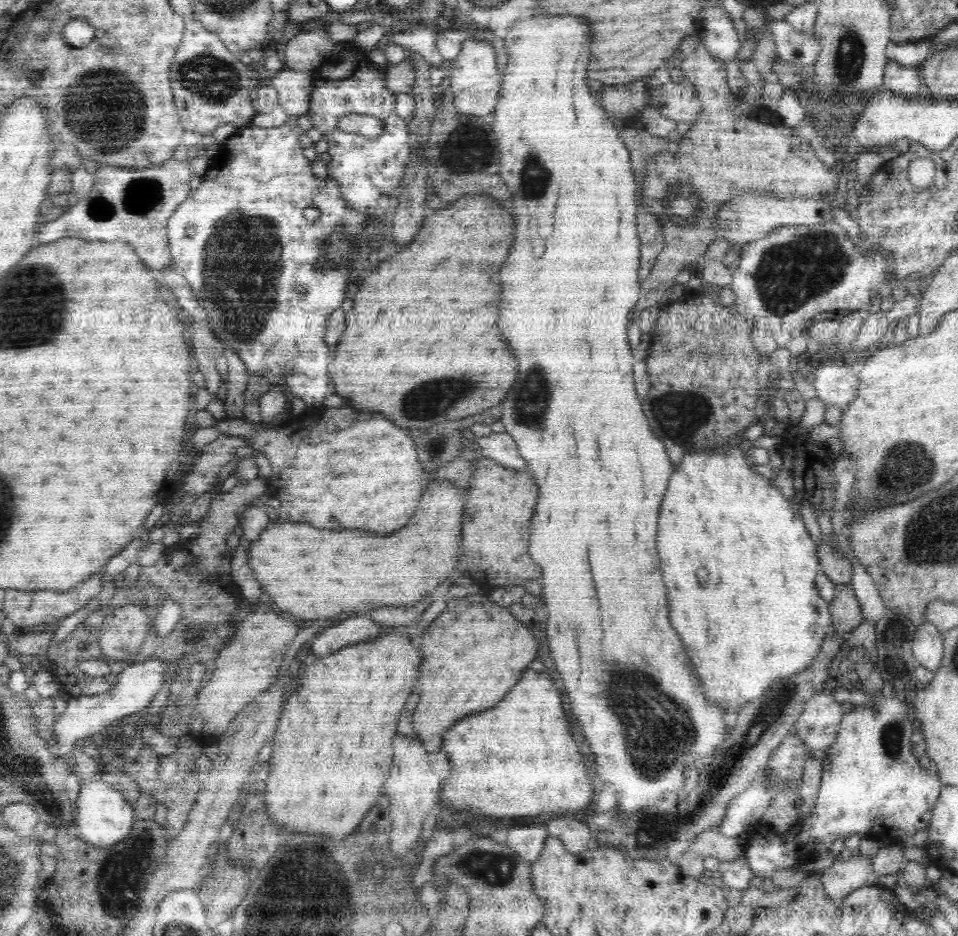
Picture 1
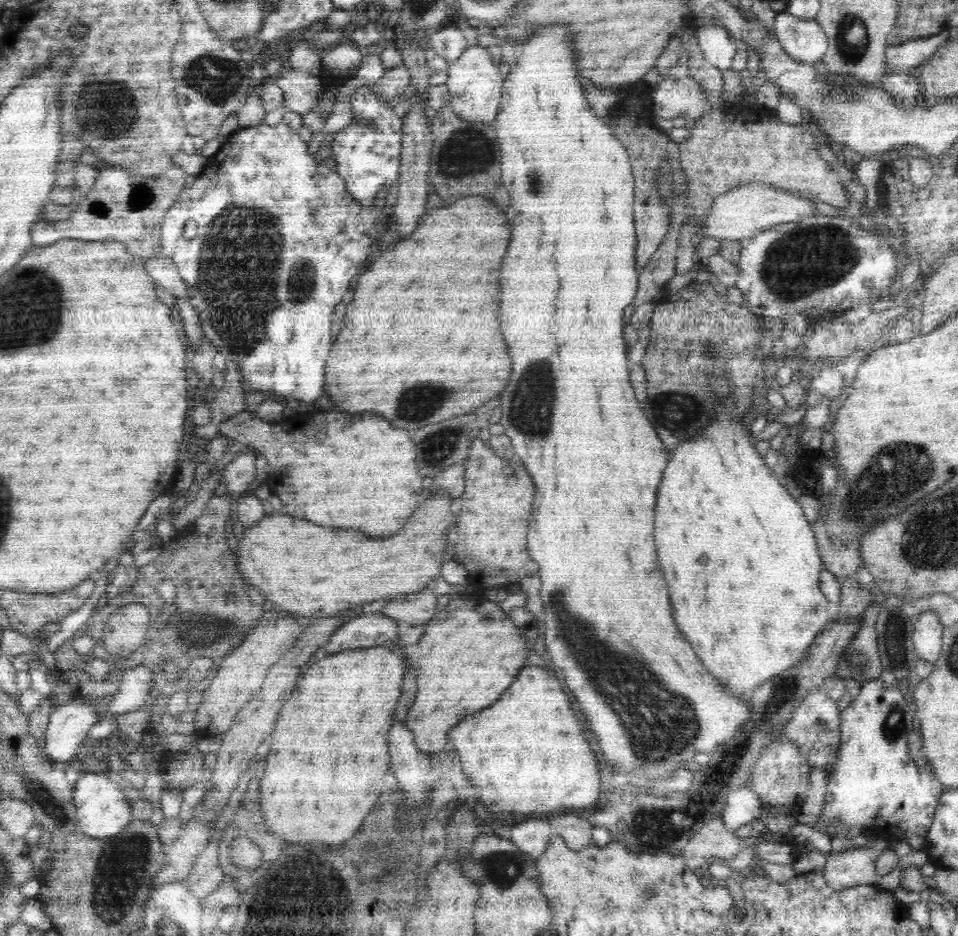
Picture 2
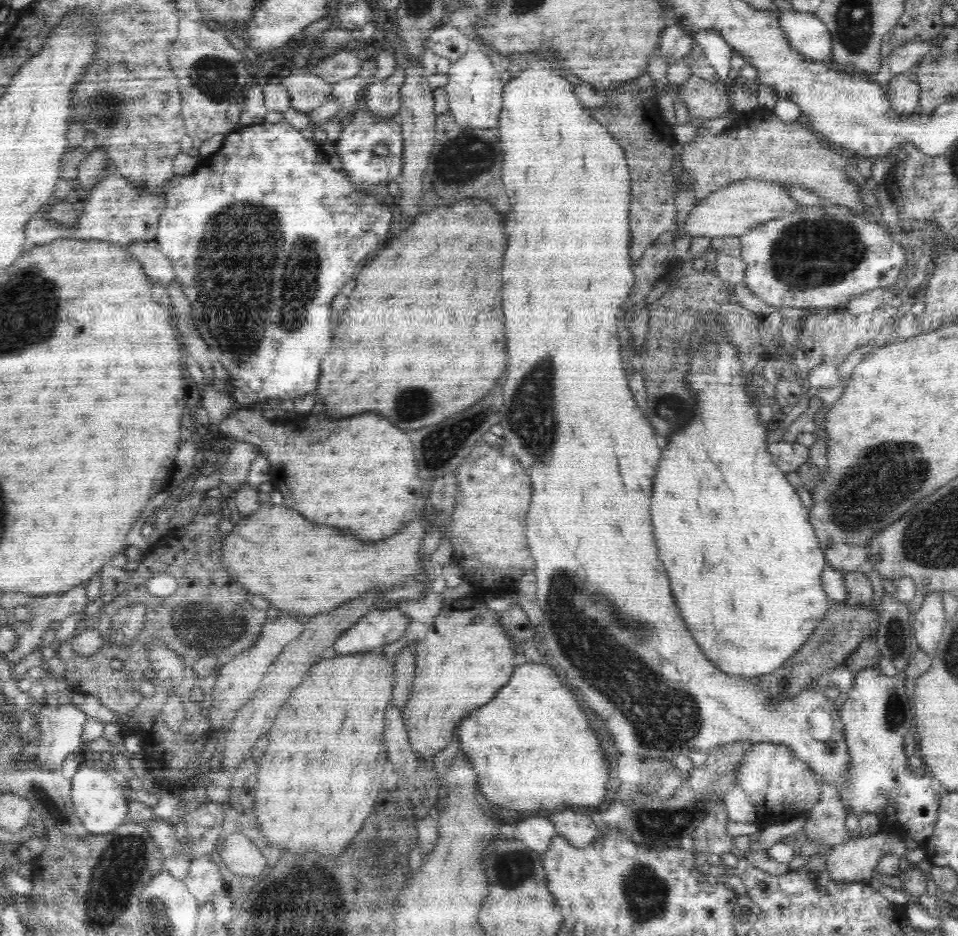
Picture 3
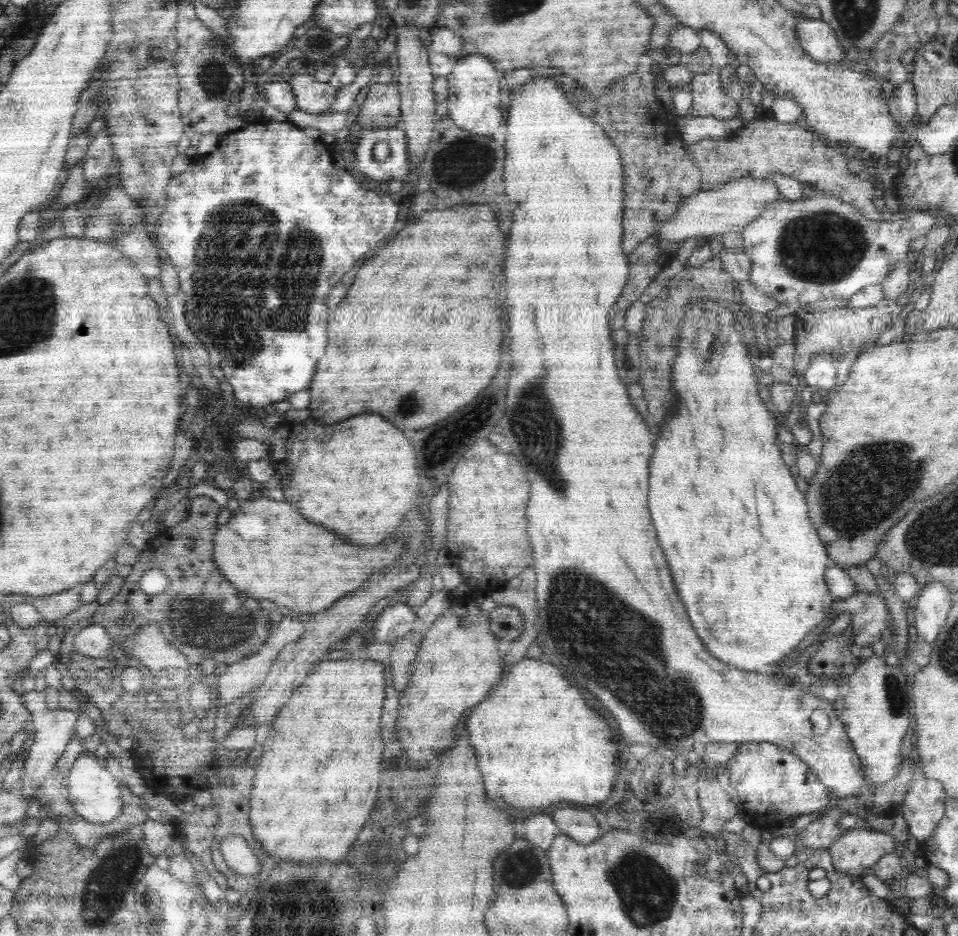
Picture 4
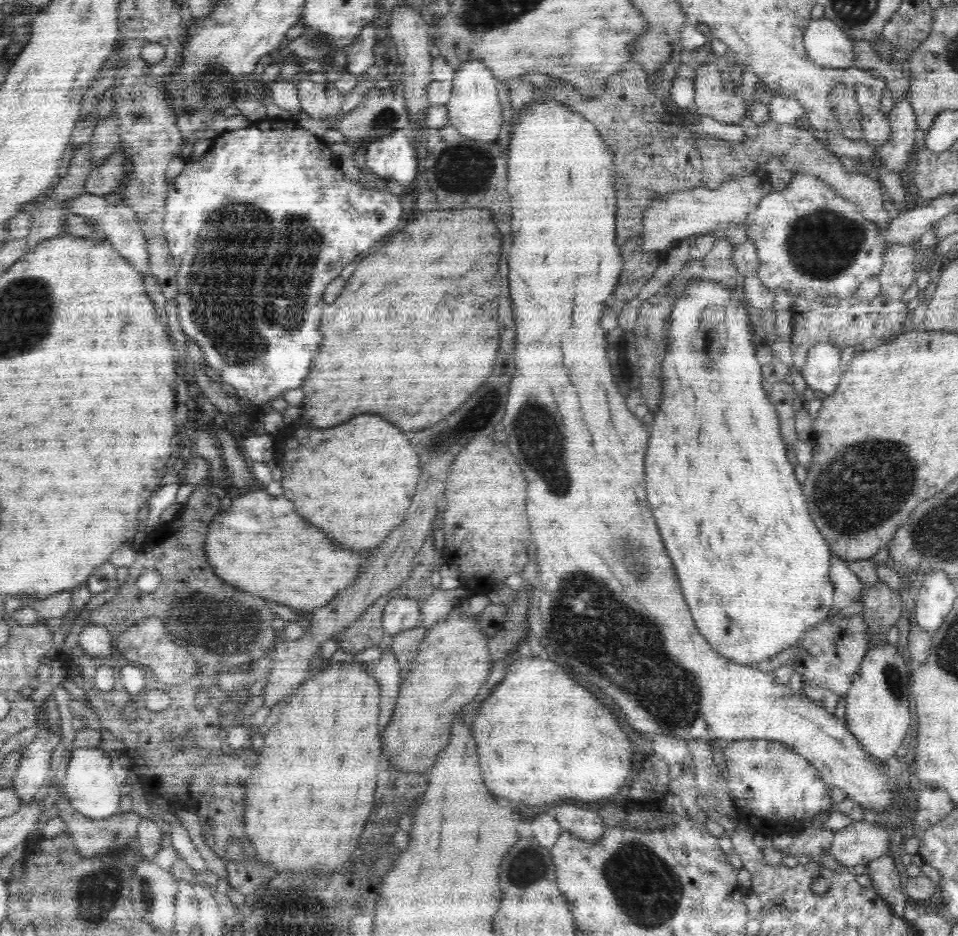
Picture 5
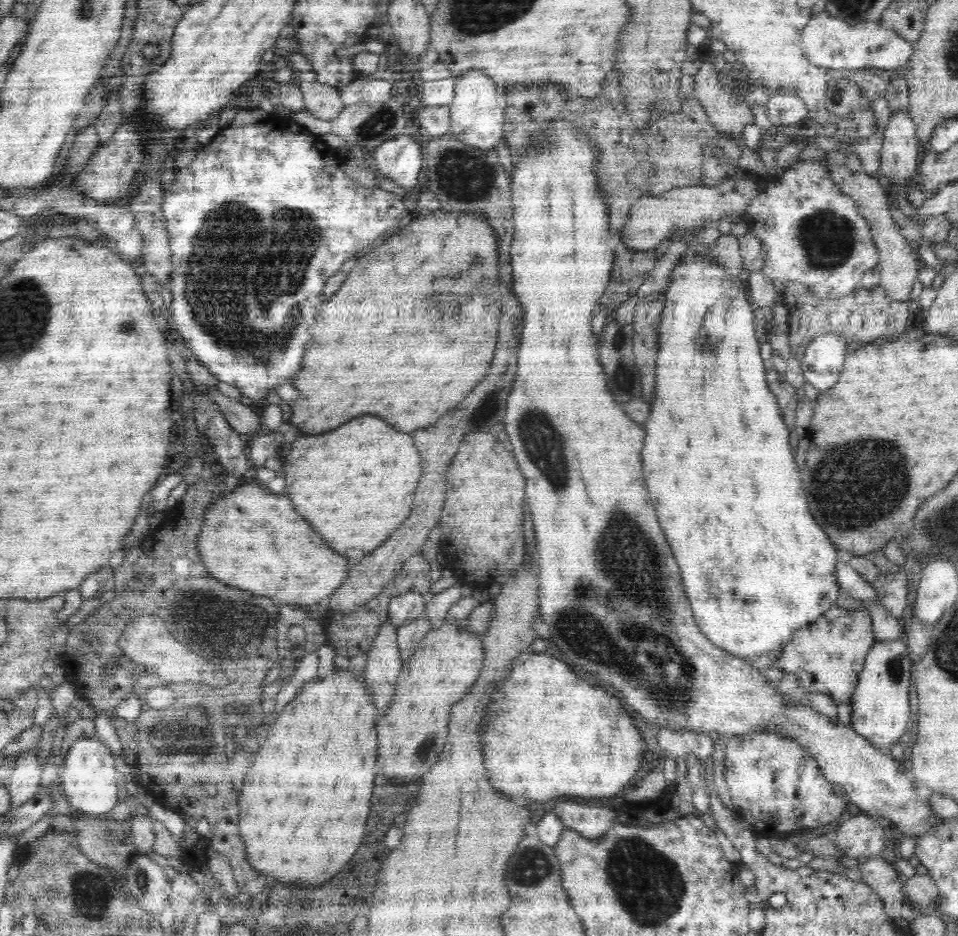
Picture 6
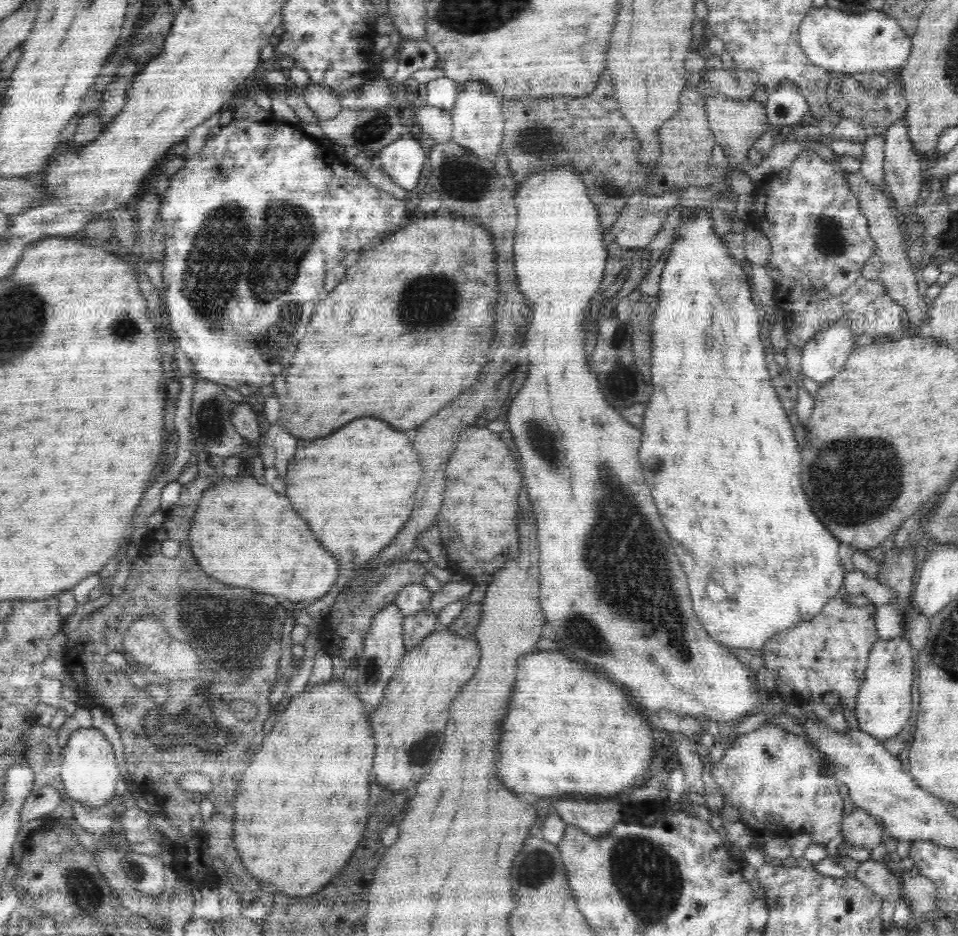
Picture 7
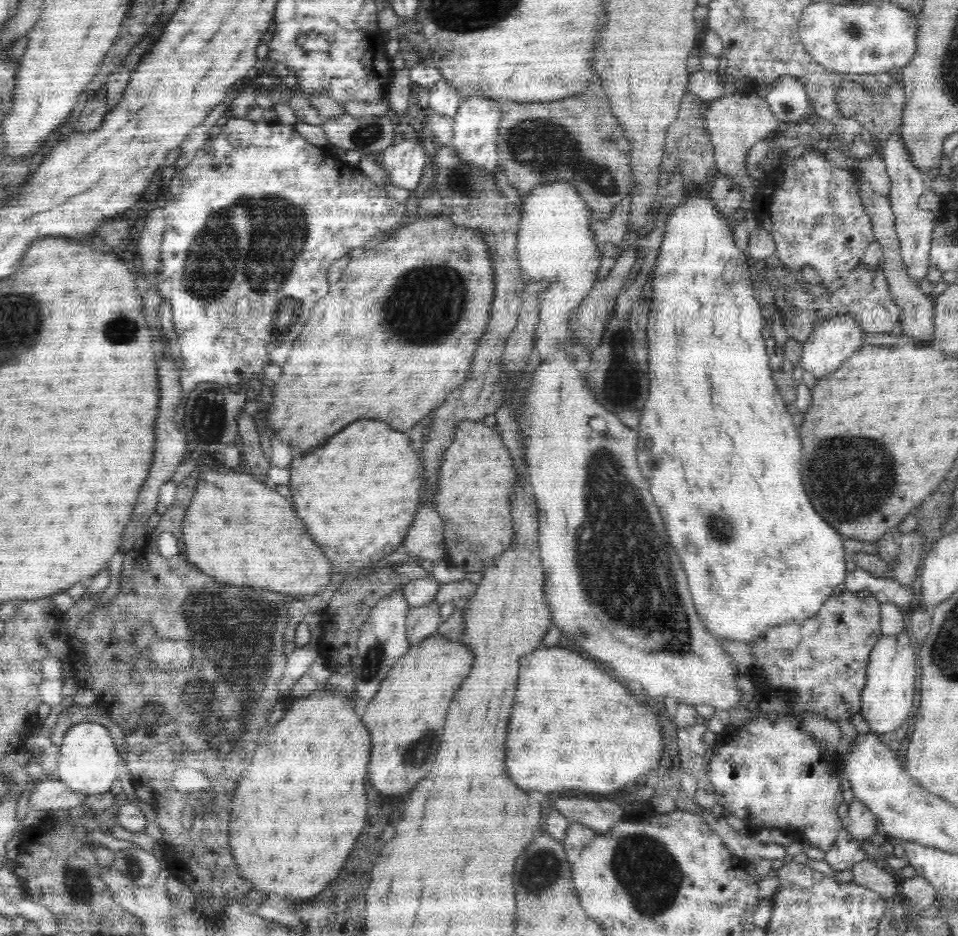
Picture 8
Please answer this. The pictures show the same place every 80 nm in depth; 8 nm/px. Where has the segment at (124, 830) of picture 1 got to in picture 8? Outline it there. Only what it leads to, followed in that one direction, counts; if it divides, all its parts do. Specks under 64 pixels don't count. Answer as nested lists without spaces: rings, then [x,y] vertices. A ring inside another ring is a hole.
[[[98,722],[74,724],[66,732],[59,749],[56,778],[60,778],[74,792],[82,792],[88,796],[109,792],[112,782],[119,778],[118,749],[103,724]]]

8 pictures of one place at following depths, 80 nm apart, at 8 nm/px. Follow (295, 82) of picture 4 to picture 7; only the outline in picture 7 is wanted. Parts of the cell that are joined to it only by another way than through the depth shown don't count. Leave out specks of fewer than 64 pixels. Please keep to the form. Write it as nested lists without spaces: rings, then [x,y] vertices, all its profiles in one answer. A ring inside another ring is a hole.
[[[307,82],[300,91],[304,95],[306,104],[319,119],[330,120],[336,118],[343,109],[341,99],[329,88]]]

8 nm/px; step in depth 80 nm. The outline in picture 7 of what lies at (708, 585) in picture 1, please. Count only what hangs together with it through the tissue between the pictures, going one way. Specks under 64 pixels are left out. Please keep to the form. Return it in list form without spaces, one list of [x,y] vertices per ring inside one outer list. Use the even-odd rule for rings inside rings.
[[[699,209],[682,215],[681,227],[674,240],[669,245],[668,262],[666,262],[666,266],[662,270],[662,278],[660,278],[659,307],[654,314],[654,318],[652,318],[652,384],[654,384],[654,394],[650,398],[652,402],[648,404],[646,416],[644,416],[644,426],[642,426],[644,436],[642,436],[642,446],[640,446],[640,464],[644,468],[646,480],[652,484],[650,486],[652,496],[654,496],[654,502],[656,502],[658,510],[662,512],[660,516],[662,516],[664,526],[668,528],[668,536],[672,538],[674,544],[680,544],[680,546],[674,546],[674,552],[680,558],[680,564],[686,572],[698,622],[703,625],[703,629],[716,642],[729,649],[742,648],[742,650],[760,651],[760,648],[764,648],[764,644],[772,636],[784,632],[790,626],[796,626],[799,622],[809,621],[820,614],[822,608],[826,606],[826,602],[838,594],[838,590],[842,588],[845,573],[844,566],[841,565],[838,557],[838,547],[841,543],[810,512],[810,506],[808,506],[801,481],[800,450],[795,440],[793,426],[786,415],[777,392],[772,387],[770,375],[768,375],[764,345],[760,340],[761,322],[758,320],[758,314],[762,312],[762,308],[752,300],[748,276],[744,273],[741,264],[731,256],[725,242],[721,241],[721,236],[713,233],[711,215],[706,209]],[[711,581],[720,585],[720,588],[726,592],[724,596],[720,596],[720,600],[718,598],[710,600],[708,584]]]

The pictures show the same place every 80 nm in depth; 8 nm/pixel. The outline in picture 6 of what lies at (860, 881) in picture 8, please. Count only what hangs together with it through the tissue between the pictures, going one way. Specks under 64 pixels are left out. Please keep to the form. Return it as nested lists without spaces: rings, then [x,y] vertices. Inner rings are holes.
[[[880,856],[862,861],[858,868],[862,881],[882,900],[884,906],[898,908],[898,917],[901,916],[906,899],[898,869]]]

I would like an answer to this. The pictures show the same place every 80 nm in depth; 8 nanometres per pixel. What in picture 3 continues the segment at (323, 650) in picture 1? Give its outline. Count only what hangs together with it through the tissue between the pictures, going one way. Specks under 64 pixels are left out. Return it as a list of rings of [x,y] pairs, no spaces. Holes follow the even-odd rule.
[[[395,607],[371,610],[348,627],[334,641],[332,648],[338,656],[379,651],[385,645],[402,638],[409,624],[407,614]]]

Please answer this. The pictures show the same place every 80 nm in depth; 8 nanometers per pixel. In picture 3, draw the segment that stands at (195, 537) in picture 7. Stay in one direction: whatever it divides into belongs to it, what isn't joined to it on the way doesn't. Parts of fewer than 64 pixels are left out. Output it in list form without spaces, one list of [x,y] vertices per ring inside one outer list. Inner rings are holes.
[[[260,504],[252,516],[242,517],[241,521],[234,525],[230,534],[223,538],[220,564],[226,567],[228,574],[240,583],[250,596],[260,594],[268,598],[276,608],[288,610],[288,612],[296,610],[306,614],[309,619],[316,614],[328,613],[338,608],[340,604],[354,600],[364,592],[370,592],[372,588],[388,592],[392,588],[414,584],[414,576],[423,573],[420,550],[422,550],[424,534],[426,534],[426,522],[422,518],[416,518],[406,528],[402,528],[398,536],[386,538],[382,542],[364,544],[354,536],[344,536],[340,530],[308,522],[296,510],[278,508],[278,506],[268,508]]]

